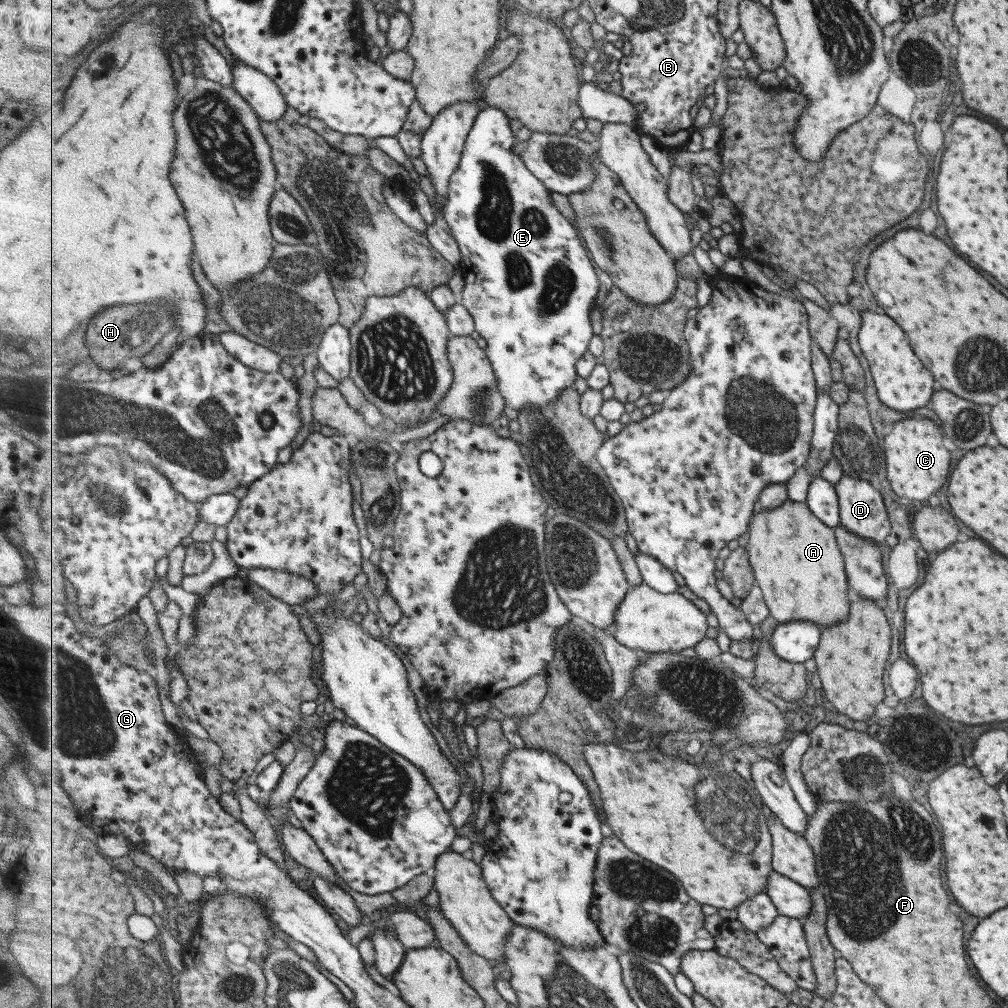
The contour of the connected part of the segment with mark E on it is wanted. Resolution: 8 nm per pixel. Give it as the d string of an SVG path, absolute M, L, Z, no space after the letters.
M484 104L480 116L477 117L476 124L473 125L472 132L469 133L464 157L450 180L450 191L447 202L444 204L444 217L452 228L453 236L460 243L461 263L468 268L467 273L463 275L465 287L461 292L459 302L469 309L475 319L476 330L487 342L485 349L488 352L489 360L492 362L495 375L497 375L499 390L503 393L506 404L520 413L521 410L537 410L537 408L545 408L547 404L557 402L561 393L573 386L573 382L575 382L578 375L577 363L589 351L592 338L595 336L593 326L591 326L591 310L597 306L596 298L601 287L599 274L595 272L595 266L593 266L593 262L591 262L591 258L589 258L589 254L587 254L587 250L585 250L585 246L583 246L583 242L581 242L581 238L575 230L575 224L571 224L571 221L563 216L556 203L553 202L550 190L528 169L519 155L519 150L514 150L516 144L519 143L513 136L511 126L509 126L509 115L497 107Z

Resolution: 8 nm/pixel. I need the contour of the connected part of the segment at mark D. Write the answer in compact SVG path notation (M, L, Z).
M842 475L834 486L839 503L840 524L853 534L872 540L879 547L882 547L885 536L889 534L890 526L879 492L869 485L868 479L851 475Z

